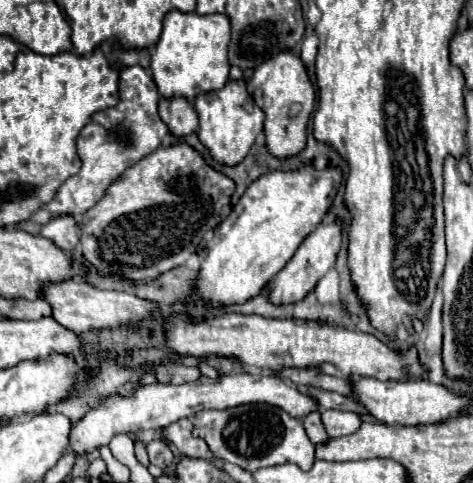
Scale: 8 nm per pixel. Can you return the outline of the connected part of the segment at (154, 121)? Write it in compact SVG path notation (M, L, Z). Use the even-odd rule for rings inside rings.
M142 66L124 68L120 72L118 90L120 102L104 112L94 114L92 122L80 132L78 156L82 160L82 168L76 176L68 178L56 192L54 200L44 206L52 216L80 216L90 210L106 194L108 186L124 176L126 168L140 162L140 158L152 154L152 150L156 150L162 138L168 134L168 126L158 116L158 88L152 76L148 76Z

